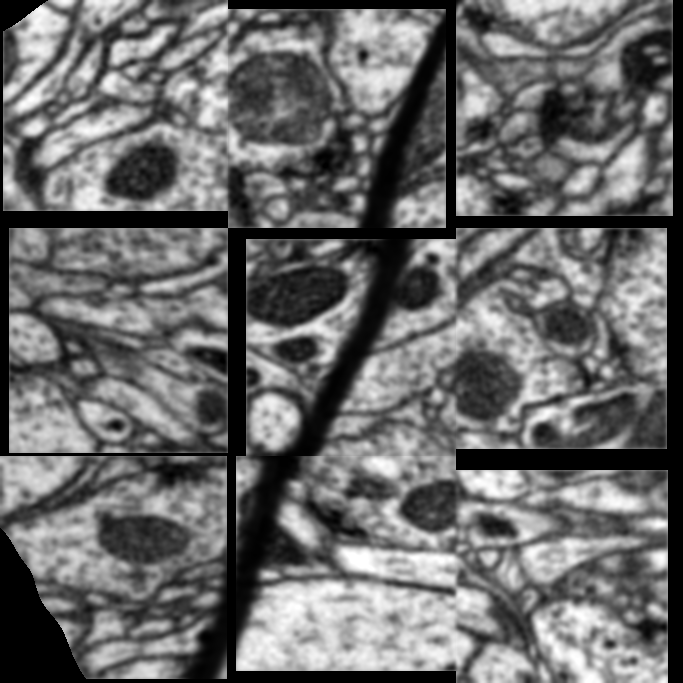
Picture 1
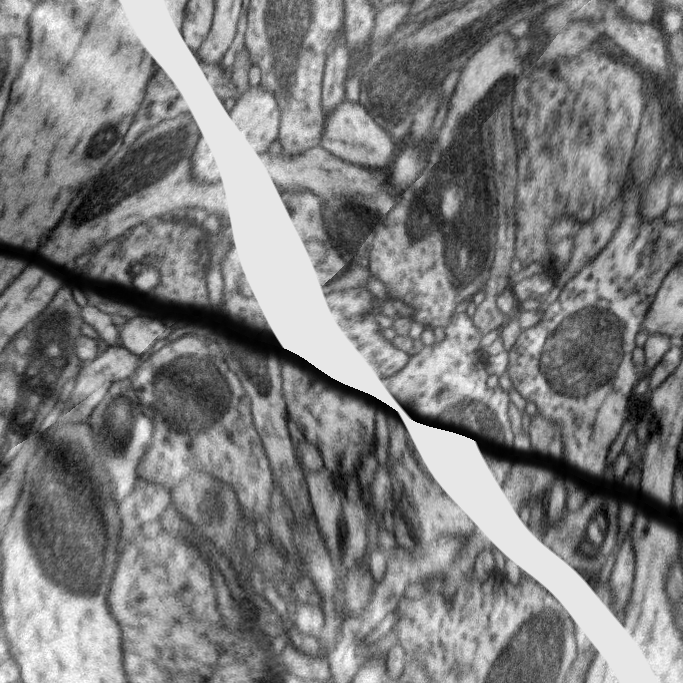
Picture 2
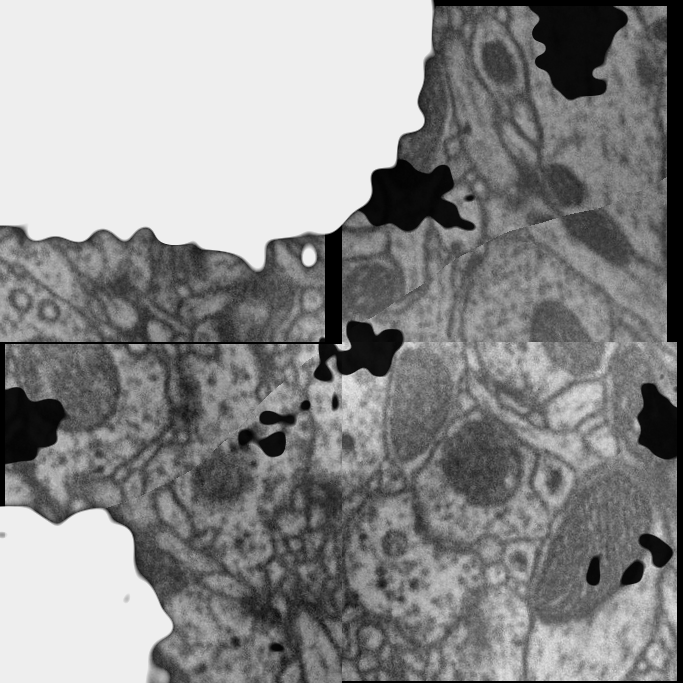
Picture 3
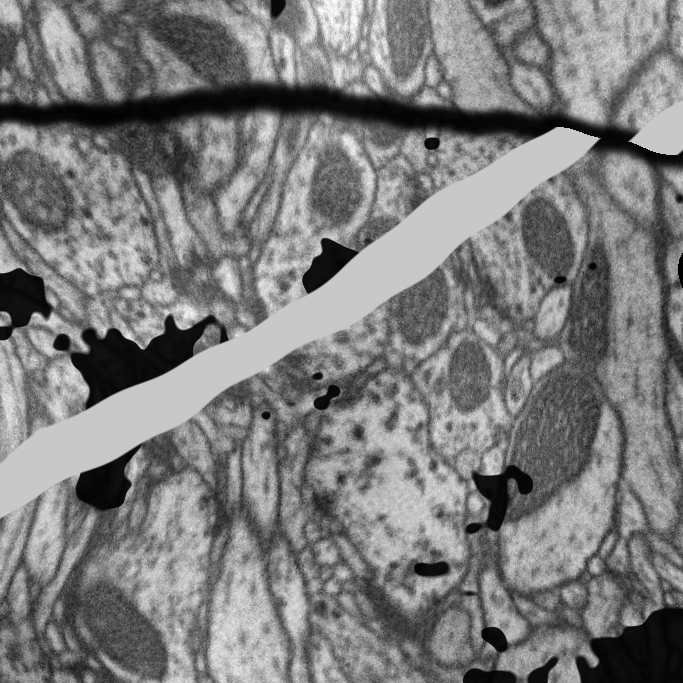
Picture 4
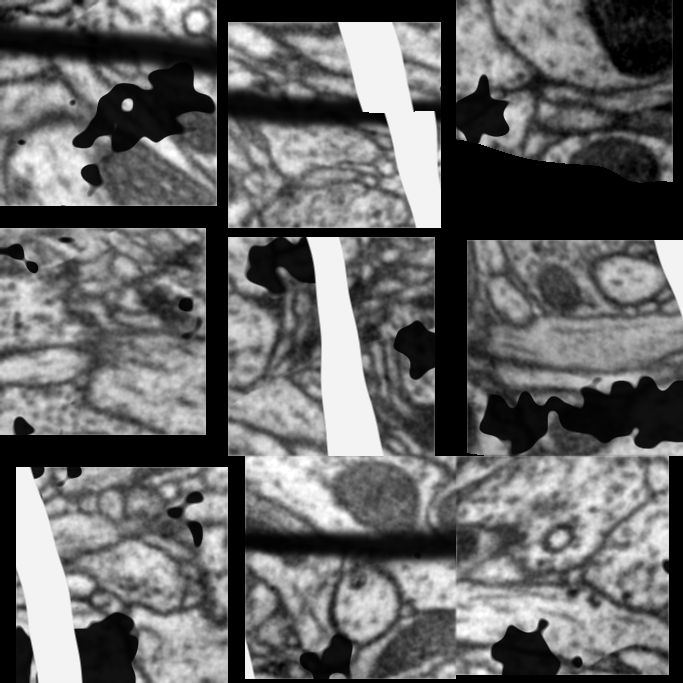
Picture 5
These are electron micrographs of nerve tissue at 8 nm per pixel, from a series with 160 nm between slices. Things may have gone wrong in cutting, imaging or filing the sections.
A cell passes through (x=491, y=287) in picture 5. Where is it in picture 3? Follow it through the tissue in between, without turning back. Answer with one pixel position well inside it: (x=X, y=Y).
(x=564, y=413)

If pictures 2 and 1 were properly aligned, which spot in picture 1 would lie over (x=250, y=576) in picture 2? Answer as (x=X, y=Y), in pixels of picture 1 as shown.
(x=594, y=289)

